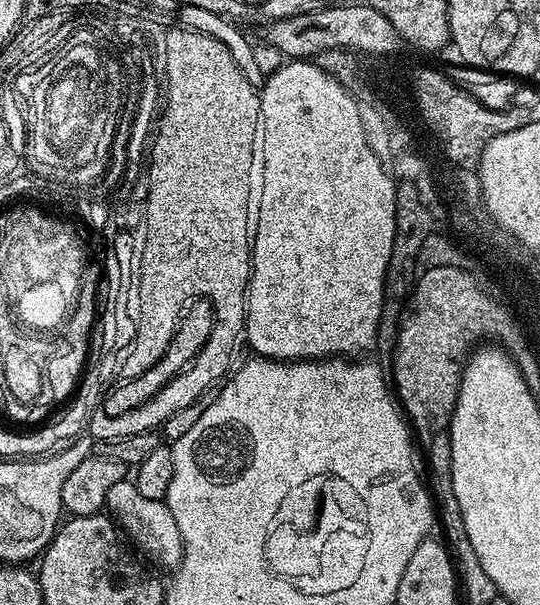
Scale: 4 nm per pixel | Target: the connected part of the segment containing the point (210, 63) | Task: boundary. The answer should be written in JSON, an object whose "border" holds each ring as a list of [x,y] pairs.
{"border":[[[183,28],[181,32],[170,34],[169,39],[169,63],[170,63],[170,105],[169,112],[166,114],[165,121],[162,122],[161,137],[158,138],[157,149],[154,152],[153,167],[153,190],[150,197],[150,239],[149,246],[146,248],[145,265],[142,266],[142,315],[136,319],[138,327],[134,330],[134,351],[127,356],[126,362],[130,366],[136,367],[139,371],[146,372],[154,368],[157,362],[165,356],[169,342],[173,340],[173,334],[177,331],[178,324],[182,319],[188,303],[195,299],[209,299],[214,306],[214,327],[211,335],[202,350],[194,358],[193,362],[182,371],[175,375],[166,385],[160,386],[159,391],[152,395],[146,403],[140,404],[139,408],[133,408],[130,412],[107,418],[105,416],[94,416],[88,425],[88,434],[91,439],[98,442],[111,442],[124,436],[136,436],[145,430],[157,431],[158,426],[165,424],[169,418],[177,416],[181,410],[186,410],[209,386],[217,387],[219,383],[227,377],[231,369],[230,357],[234,354],[234,341],[239,341],[240,335],[246,326],[246,295],[250,284],[250,252],[252,249],[252,194],[250,198],[250,173],[256,170],[256,139],[260,134],[260,94],[252,85],[248,84],[248,76],[240,72],[236,60],[232,60],[232,52],[207,34],[201,34],[195,30]]]}

